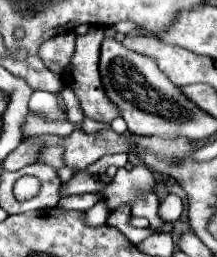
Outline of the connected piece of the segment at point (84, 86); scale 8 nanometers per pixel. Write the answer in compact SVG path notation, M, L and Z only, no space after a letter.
M91 26L87 34L77 36L75 54L73 54L67 70L63 72L63 78L65 78L65 84L73 88L75 96L79 98L81 110L87 118L99 120L99 122L113 122L119 116L119 108L107 98L107 94L103 94L103 84L101 84L101 74L99 74L99 50L101 50L101 42L105 38L103 32L105 32L103 26Z

